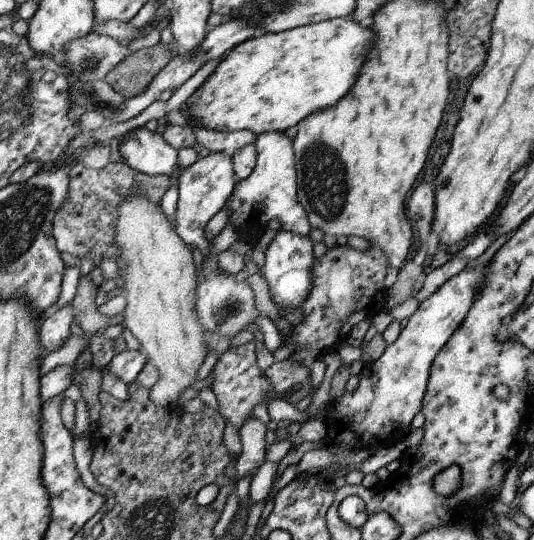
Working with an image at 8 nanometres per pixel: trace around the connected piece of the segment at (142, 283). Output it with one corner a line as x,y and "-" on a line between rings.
134,193
119,206
118,245
121,248
120,258
126,261
126,267
120,271
125,280
123,295
127,305
120,317
130,329
134,338
146,350
148,361
156,366
159,372
157,382
149,389
149,397
154,405
172,407
181,398
180,394
198,379
198,370
204,364
207,355
208,334
200,324
196,312
197,283
196,267
192,252
172,228
168,218
162,212
160,204
156,205
147,196

